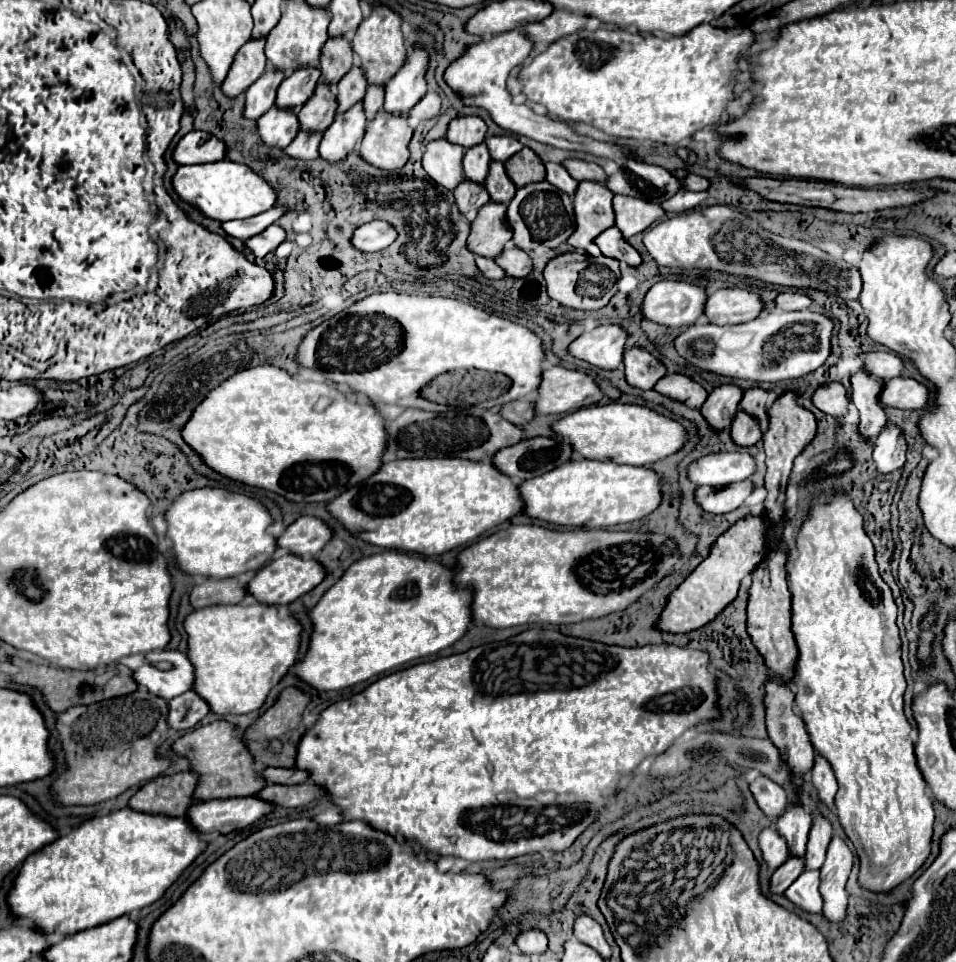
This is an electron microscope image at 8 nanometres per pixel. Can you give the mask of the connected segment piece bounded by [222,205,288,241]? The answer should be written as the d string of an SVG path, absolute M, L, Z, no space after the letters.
M276 205L272 207L270 211L262 213L262 215L256 215L256 217L250 217L246 221L228 221L228 223L222 223L224 231L236 239L242 239L242 241L248 241L250 237L262 233L266 227L270 227L272 223L276 223L288 209L282 207L282 205Z

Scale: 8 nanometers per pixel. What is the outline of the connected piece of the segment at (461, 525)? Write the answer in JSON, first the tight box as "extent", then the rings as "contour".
{"extent":[328,457,524,555],"contour":[[[422,457],[422,459],[396,459],[388,461],[368,481],[350,487],[336,497],[328,511],[354,535],[370,545],[382,549],[412,551],[422,555],[442,555],[450,549],[474,543],[486,531],[502,525],[514,515],[524,511],[524,499],[520,499],[518,483],[502,475],[494,465],[458,457]]]}

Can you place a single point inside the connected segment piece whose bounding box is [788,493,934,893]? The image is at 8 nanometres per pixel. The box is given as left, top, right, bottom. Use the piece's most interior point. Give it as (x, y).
(849, 684)

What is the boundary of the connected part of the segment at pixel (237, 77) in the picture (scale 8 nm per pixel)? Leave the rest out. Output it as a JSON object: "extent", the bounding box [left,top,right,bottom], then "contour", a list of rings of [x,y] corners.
{"extent":[222,39,266,97],"contour":[[[250,39],[240,47],[234,57],[234,63],[228,71],[228,77],[222,83],[222,91],[228,97],[236,97],[244,93],[266,69],[266,55],[264,55],[264,39]]]}

